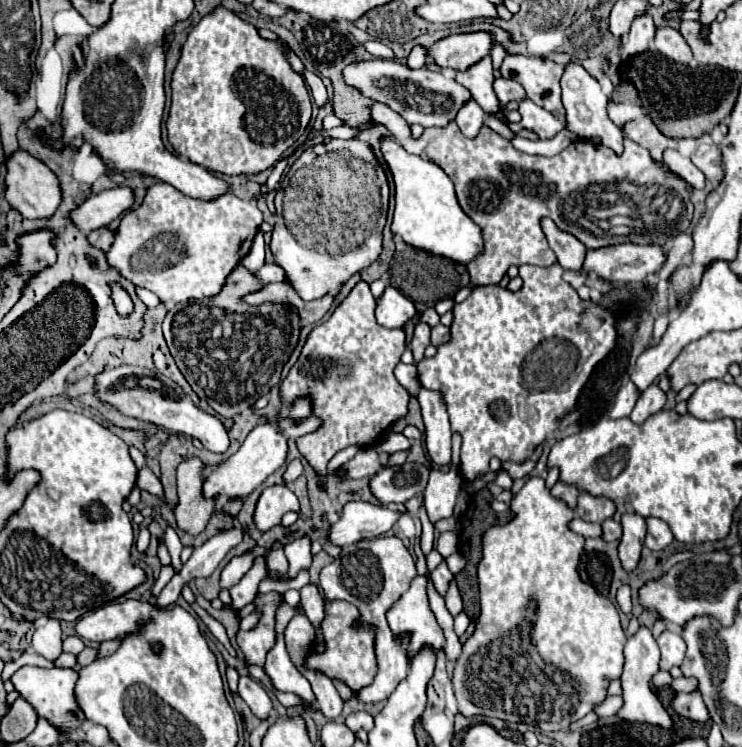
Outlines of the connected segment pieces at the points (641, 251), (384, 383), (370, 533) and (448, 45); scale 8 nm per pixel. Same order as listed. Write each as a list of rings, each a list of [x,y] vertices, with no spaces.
[[[615,244],[615,246],[605,246],[597,250],[587,250],[583,268],[579,270],[581,274],[597,274],[605,282],[641,282],[645,276],[659,272],[665,262],[663,248],[655,244],[639,246],[639,244]]]
[[[359,280],[349,296],[335,308],[331,318],[311,330],[299,360],[281,382],[279,396],[283,406],[293,404],[297,396],[311,394],[313,416],[323,420],[317,432],[302,436],[297,442],[299,450],[307,451],[303,456],[311,459],[311,466],[319,474],[327,472],[327,462],[339,450],[347,446],[375,446],[383,440],[389,426],[407,414],[409,394],[393,376],[393,368],[407,348],[405,334],[403,330],[381,328],[373,310],[375,298],[369,284]]]
[[[351,500],[343,506],[339,520],[329,526],[327,540],[335,546],[345,546],[361,538],[377,538],[379,534],[387,532],[397,518],[399,514],[391,512],[389,508]]]
[[[485,30],[467,34],[449,34],[429,48],[429,60],[437,62],[441,68],[465,70],[483,56],[487,56],[493,44],[495,36]]]

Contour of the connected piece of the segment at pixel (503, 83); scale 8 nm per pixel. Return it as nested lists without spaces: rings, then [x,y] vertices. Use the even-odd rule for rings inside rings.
[[[503,76],[495,78],[495,82],[493,82],[493,90],[495,90],[497,100],[499,100],[499,110],[493,114],[495,118],[505,116],[505,112],[507,112],[507,104],[509,104],[511,100],[521,102],[521,100],[527,98],[527,96],[525,96],[525,88],[521,88],[521,84],[517,84],[515,80],[505,80]]]

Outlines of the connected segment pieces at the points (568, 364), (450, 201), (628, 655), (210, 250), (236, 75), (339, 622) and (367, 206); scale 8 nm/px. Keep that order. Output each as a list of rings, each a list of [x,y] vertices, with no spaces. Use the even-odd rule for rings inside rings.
[[[523,264],[523,266],[519,266],[519,276],[523,280],[523,288],[517,290],[517,292],[511,292],[507,288],[501,288],[499,284],[495,284],[495,286],[475,286],[471,290],[469,298],[453,308],[455,320],[451,324],[451,338],[449,338],[449,342],[445,342],[443,346],[437,346],[437,354],[433,358],[425,358],[425,360],[421,360],[417,364],[417,370],[421,374],[421,384],[425,388],[429,388],[429,390],[441,392],[441,398],[445,400],[445,406],[447,406],[447,412],[449,412],[451,430],[453,432],[459,432],[461,438],[463,438],[463,446],[461,446],[461,474],[467,480],[473,480],[473,478],[477,478],[481,474],[487,474],[489,472],[489,460],[493,456],[497,456],[501,462],[503,460],[523,462],[525,458],[529,458],[533,454],[533,450],[539,444],[543,444],[545,436],[557,428],[557,424],[561,422],[561,418],[575,408],[575,402],[579,398],[579,392],[587,384],[593,368],[615,346],[617,332],[615,332],[615,316],[613,316],[613,312],[603,310],[599,304],[595,304],[591,300],[581,300],[579,294],[561,278],[561,274],[563,274],[563,268],[559,264],[553,264],[549,268]],[[585,312],[593,312],[593,316],[597,316],[597,320],[601,320],[601,324],[597,328],[593,328],[593,332],[581,332],[581,316],[585,316]]]
[[[393,136],[381,138],[381,154],[395,182],[393,234],[401,236],[409,246],[467,264],[483,250],[481,228],[459,208],[453,182],[441,166],[409,154]]]
[[[639,628],[639,632],[627,640],[625,644],[625,670],[621,676],[621,688],[623,688],[623,706],[617,710],[619,720],[629,720],[629,722],[649,722],[649,724],[659,724],[667,730],[673,728],[671,718],[667,710],[661,706],[659,698],[651,690],[651,676],[659,670],[659,648],[655,638],[651,636],[651,630]]]
[[[157,182],[147,188],[139,208],[121,216],[113,244],[105,252],[107,264],[135,286],[155,292],[169,304],[211,298],[219,294],[225,276],[249,252],[261,220],[263,214],[255,200],[245,202],[229,192],[217,200],[197,200],[171,184]]]
[[[221,6],[205,16],[187,36],[173,72],[171,92],[173,102],[167,120],[167,134],[173,150],[211,172],[227,176],[249,176],[271,168],[289,148],[303,142],[311,118],[311,98],[305,82],[291,70],[279,44],[263,40],[255,26],[243,22],[235,12]]]
[[[327,602],[325,604],[325,620],[323,620],[323,636],[325,636],[325,646],[327,650],[323,654],[311,652],[307,656],[307,666],[313,670],[319,670],[327,674],[329,678],[341,678],[345,680],[351,690],[359,690],[365,684],[371,684],[377,662],[375,662],[375,652],[373,652],[373,628],[359,624],[353,628],[353,622],[359,618],[359,612],[355,606],[347,602]]]
[[[333,140],[327,146],[317,144],[307,148],[285,174],[281,182],[281,192],[283,202],[275,202],[279,222],[273,226],[269,246],[275,264],[285,270],[285,282],[293,286],[293,290],[303,300],[317,300],[333,292],[335,288],[339,290],[353,274],[371,266],[381,254],[381,232],[387,220],[389,186],[385,172],[373,156],[369,144],[361,140]]]

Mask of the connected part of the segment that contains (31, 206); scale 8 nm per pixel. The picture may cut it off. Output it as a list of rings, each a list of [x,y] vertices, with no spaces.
[[[17,150],[5,158],[7,176],[5,176],[5,198],[7,202],[19,210],[25,218],[49,218],[61,202],[57,176],[35,156],[25,150]]]

